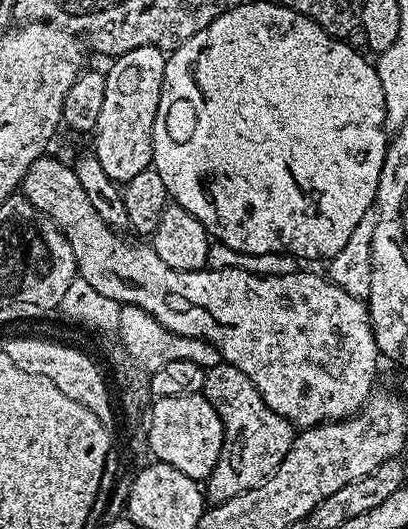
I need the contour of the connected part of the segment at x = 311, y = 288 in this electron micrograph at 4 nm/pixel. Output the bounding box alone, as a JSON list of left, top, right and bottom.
[21,155,381,430]

